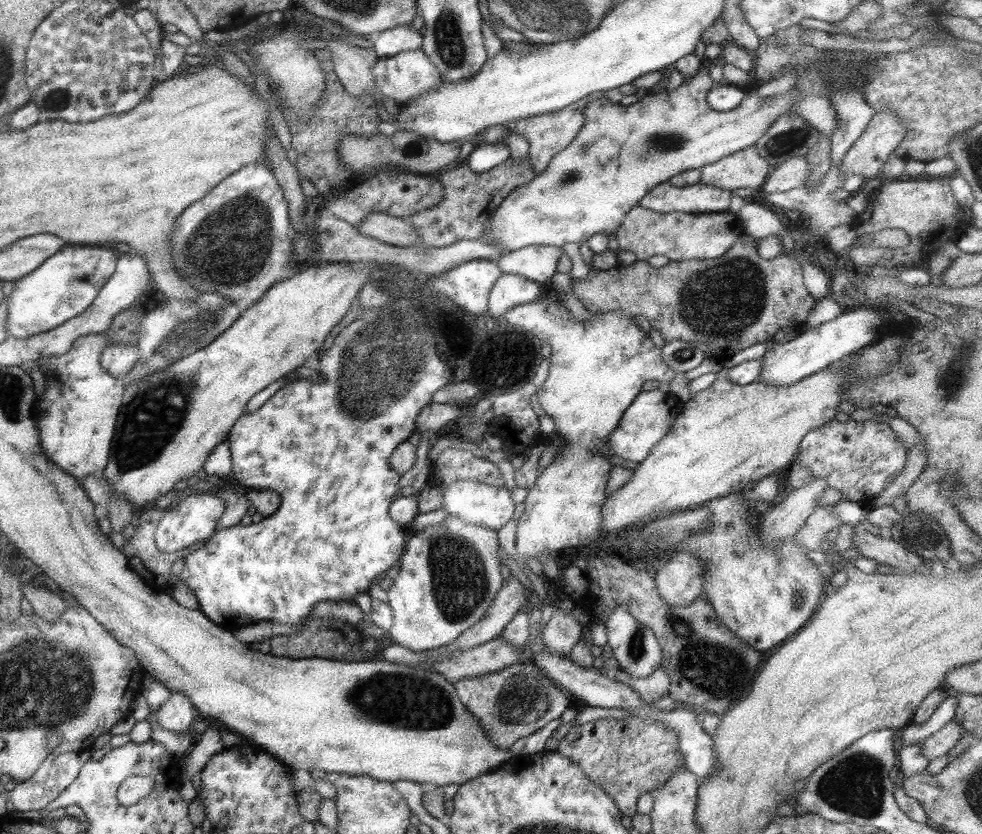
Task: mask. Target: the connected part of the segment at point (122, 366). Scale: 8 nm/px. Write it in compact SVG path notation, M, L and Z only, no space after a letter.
M111 344L100 352L99 365L107 374L123 379L137 360L136 344Z

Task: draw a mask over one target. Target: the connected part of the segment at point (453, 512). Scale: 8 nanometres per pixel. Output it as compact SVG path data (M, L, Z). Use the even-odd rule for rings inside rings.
M458 480L450 484L442 494L441 509L448 515L462 520L465 524L482 526L489 530L499 530L513 516L514 500L505 487L487 486L479 481Z

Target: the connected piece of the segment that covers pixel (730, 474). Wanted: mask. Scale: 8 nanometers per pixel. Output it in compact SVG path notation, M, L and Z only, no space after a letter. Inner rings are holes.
M721 368L716 374L717 378L708 384L708 388L701 390L701 392L694 394L691 399L687 399L685 402L681 403L681 408L669 432L667 432L655 446L650 448L644 460L639 462L637 467L632 471L631 478L619 490L612 492L610 496L609 494L606 496L602 511L600 512L602 528L600 531L603 532L603 534L615 536L619 530L623 530L623 528L627 528L627 526L639 525L641 522L650 521L655 517L660 517L667 513L671 514L675 511L702 506L706 501L713 498L721 498L722 496L733 494L734 492L740 492L745 484L751 484L751 482L756 483L766 476L778 474L778 472L782 471L787 465L794 461L800 440L807 432L811 432L834 420L834 416L838 412L837 406L839 406L839 402L841 402L843 398L844 386L846 386L845 374L835 372L835 369L821 369L819 372L815 372L815 374L811 374L811 376L807 376L802 380L779 386L763 384L761 381L739 386L727 380L725 369Z

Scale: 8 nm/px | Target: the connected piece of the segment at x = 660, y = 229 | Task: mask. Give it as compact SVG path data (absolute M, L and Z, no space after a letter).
M638 204L623 216L615 231L618 252L633 252L636 260L646 261L650 256L665 256L669 261L712 259L727 252L735 242L751 239L757 248L760 238L743 233L742 225L729 212L689 215L683 212L657 213Z

